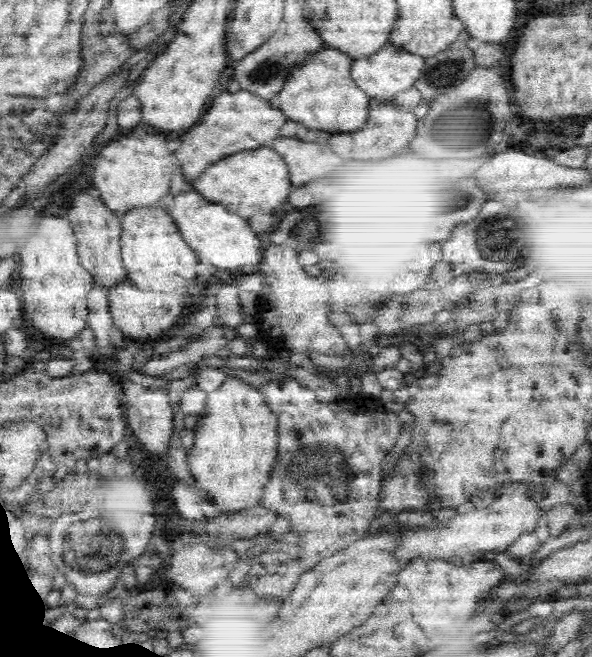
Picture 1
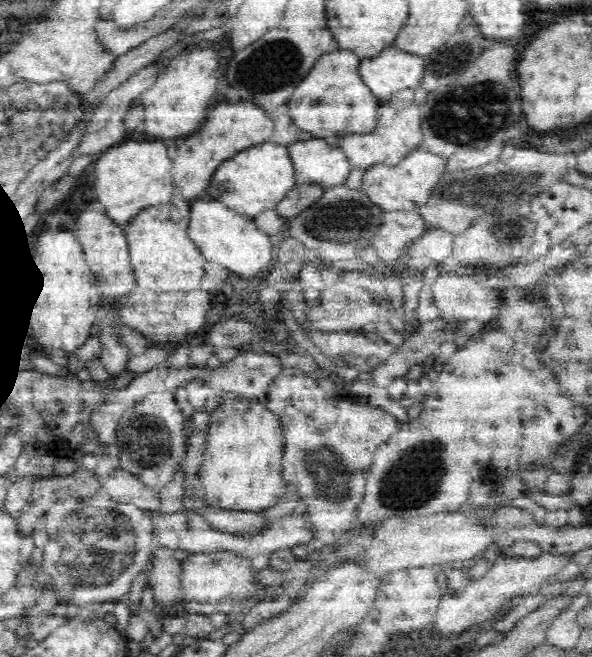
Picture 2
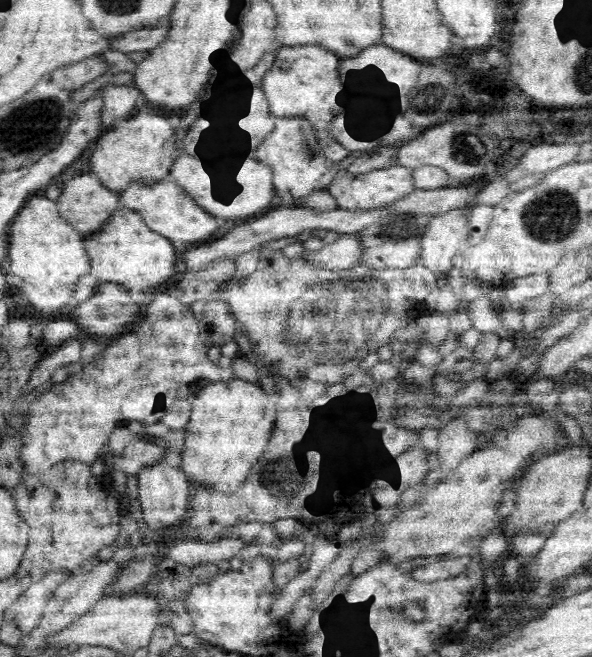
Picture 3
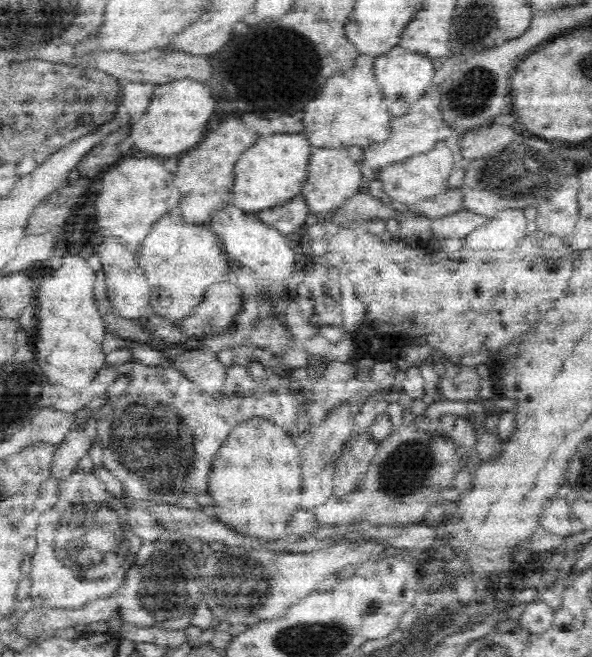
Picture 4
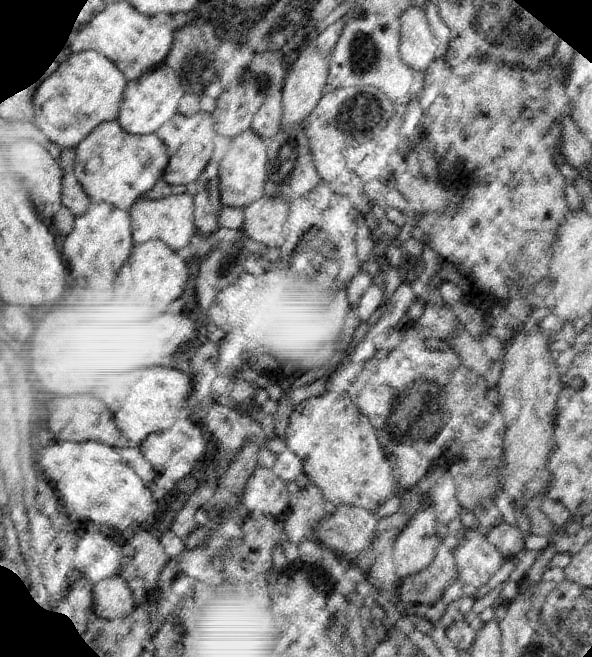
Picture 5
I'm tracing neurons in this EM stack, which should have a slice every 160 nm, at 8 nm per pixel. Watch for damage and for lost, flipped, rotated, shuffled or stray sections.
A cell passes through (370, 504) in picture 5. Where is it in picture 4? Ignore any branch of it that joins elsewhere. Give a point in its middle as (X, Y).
(256, 486)

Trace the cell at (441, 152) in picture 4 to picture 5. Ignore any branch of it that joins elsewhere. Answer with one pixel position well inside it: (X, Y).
(242, 171)

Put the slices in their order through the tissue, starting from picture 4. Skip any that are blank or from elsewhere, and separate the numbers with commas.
4, 2, 1, 5, 3

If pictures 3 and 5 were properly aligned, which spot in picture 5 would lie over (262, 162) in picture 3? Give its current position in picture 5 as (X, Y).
(145, 250)

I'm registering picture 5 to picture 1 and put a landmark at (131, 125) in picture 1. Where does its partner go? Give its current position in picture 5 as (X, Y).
(34, 329)

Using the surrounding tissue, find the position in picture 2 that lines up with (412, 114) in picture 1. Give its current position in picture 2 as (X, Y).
(412, 114)

